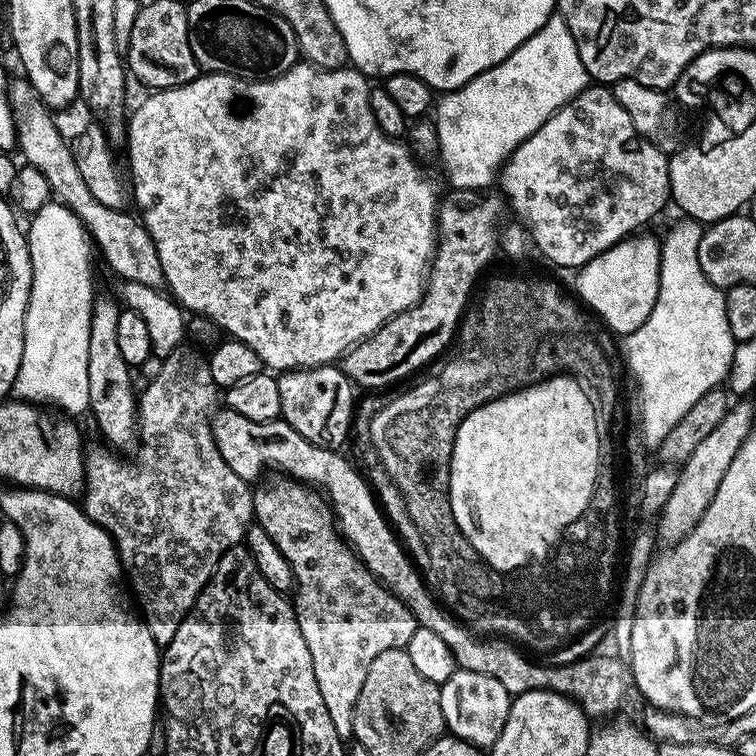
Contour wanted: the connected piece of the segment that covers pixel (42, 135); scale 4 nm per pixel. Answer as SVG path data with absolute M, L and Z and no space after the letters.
M27 78L13 79L8 86L8 102L12 105L12 117L16 127L16 148L24 155L23 163L36 167L45 175L51 195L73 212L84 223L95 249L104 255L104 260L121 276L124 282L142 282L142 286L160 288L164 284L162 266L154 250L154 242L144 229L143 223L128 210L102 206L78 170L78 162L72 153L73 145L64 141L60 128L50 109L42 102L38 90Z

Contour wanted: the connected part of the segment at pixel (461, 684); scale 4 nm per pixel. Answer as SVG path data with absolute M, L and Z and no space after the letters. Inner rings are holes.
M457 667L450 674L450 678L446 678L446 682L440 685L440 701L445 729L467 744L488 750L494 742L498 742L498 734L502 734L502 726L506 726L513 697L506 690L506 686L498 682L498 678Z

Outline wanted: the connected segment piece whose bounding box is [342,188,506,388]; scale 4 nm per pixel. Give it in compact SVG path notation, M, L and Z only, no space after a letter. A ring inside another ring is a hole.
M458 188L449 193L445 200L443 197L439 201L436 210L438 243L424 293L414 307L387 320L374 335L356 344L344 355L342 370L353 385L388 388L406 379L411 372L418 371L423 364L430 363L444 347L445 351L453 343L460 317L481 279L480 271L498 252L500 215L504 208L506 212L506 200L500 194L484 196L488 194L481 194L475 188Z

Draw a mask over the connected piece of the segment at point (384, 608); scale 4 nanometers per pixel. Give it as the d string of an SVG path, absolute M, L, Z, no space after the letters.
M291 478L276 479L280 480L261 483L261 488L253 491L252 515L255 523L260 524L266 534L270 534L274 546L282 550L282 558L290 562L290 570L294 570L294 607L302 638L306 638L306 650L310 650L310 662L314 662L314 678L322 693L322 702L326 702L330 722L334 722L341 738L348 738L352 736L354 710L358 694L362 694L362 682L366 682L370 662L374 662L382 650L407 649L418 625L410 609L377 580L376 575L368 570L342 539L327 499L319 491Z

